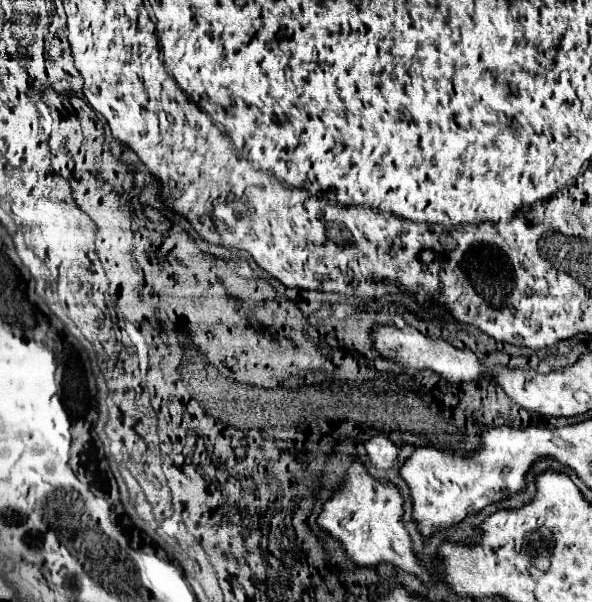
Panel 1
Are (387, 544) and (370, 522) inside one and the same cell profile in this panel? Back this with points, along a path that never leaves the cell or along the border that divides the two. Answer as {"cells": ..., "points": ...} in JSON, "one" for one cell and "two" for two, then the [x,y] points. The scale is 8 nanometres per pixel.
{"cells":"one","points":[[380,531]]}

